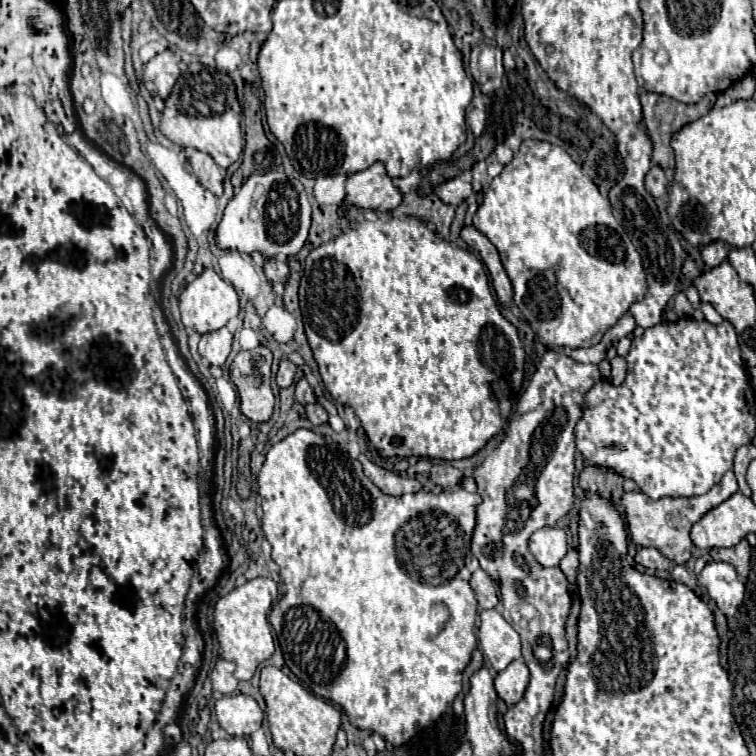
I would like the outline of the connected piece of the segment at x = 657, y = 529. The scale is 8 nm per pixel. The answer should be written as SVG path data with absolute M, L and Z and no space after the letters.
M728 471L722 481L712 487L706 495L700 497L688 497L688 499L648 499L648 495L644 495L642 491L630 491L624 493L622 497L622 505L626 511L626 521L628 521L628 533L632 543L640 545L640 547L656 547L658 551L662 551L668 559L672 559L676 565L684 565L690 555L692 555L692 537L690 537L690 529L696 521L700 521L710 509L718 507L722 501L726 501L728 497L732 497L734 493L738 493L738 483L734 477L734 471Z

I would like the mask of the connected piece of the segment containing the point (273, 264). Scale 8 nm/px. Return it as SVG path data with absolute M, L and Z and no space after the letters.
M264 259L264 273L270 283L274 283L274 281L284 283L288 279L290 269L282 259Z

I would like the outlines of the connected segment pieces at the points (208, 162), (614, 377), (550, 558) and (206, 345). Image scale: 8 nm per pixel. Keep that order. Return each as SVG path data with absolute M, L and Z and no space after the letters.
M192 151L192 153L190 153L190 165L192 165L192 171L194 171L194 175L198 177L200 185L220 197L220 195L222 195L224 173L222 173L220 167L214 163L214 159L212 159L208 153Z
M614 357L610 363L612 363L610 383L612 383L614 387L618 387L618 385L624 381L624 377L626 377L626 359L624 359L624 357Z
M544 527L530 537L528 547L542 567L556 567L566 555L566 533L558 527Z
M222 327L220 331L214 331L214 333L206 333L202 339L200 339L200 345L198 345L198 351L200 355L210 363L210 365L216 365L216 367L224 367L228 355L230 355L230 347L232 347L232 333Z

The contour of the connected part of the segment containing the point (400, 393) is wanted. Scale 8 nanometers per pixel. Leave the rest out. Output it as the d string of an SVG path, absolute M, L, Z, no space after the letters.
M404 217L404 219L376 219L374 223L356 223L354 229L346 229L334 241L322 243L318 249L310 251L304 275L300 281L300 309L304 317L304 331L306 339L312 347L314 359L320 369L320 377L324 387L330 395L340 401L342 405L350 405L370 443L378 449L382 457L430 457L430 459L464 459L472 457L480 447L486 445L490 437L500 433L510 417L512 401L520 393L522 379L524 379L524 349L518 337L516 327L504 319L498 309L496 299L488 287L488 275L484 265L472 253L452 247L448 241L440 239L432 229L428 229L426 221L418 217Z

